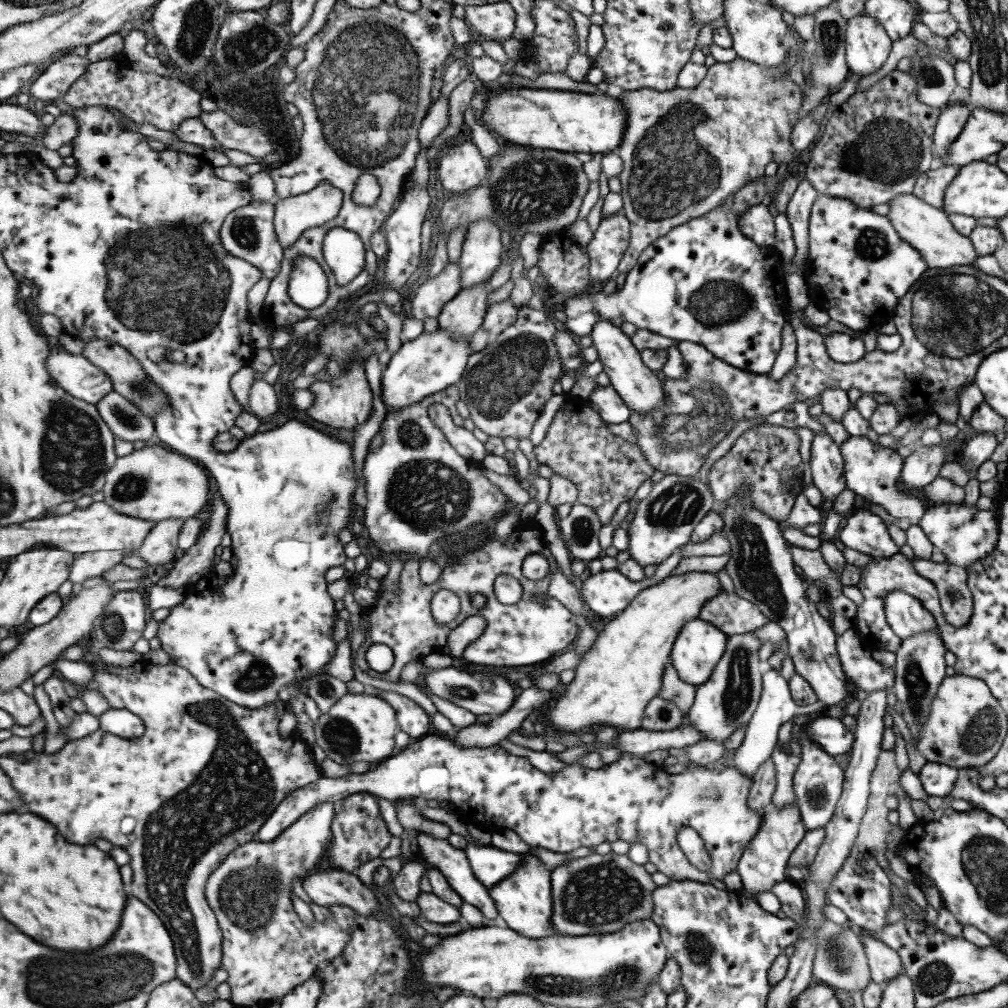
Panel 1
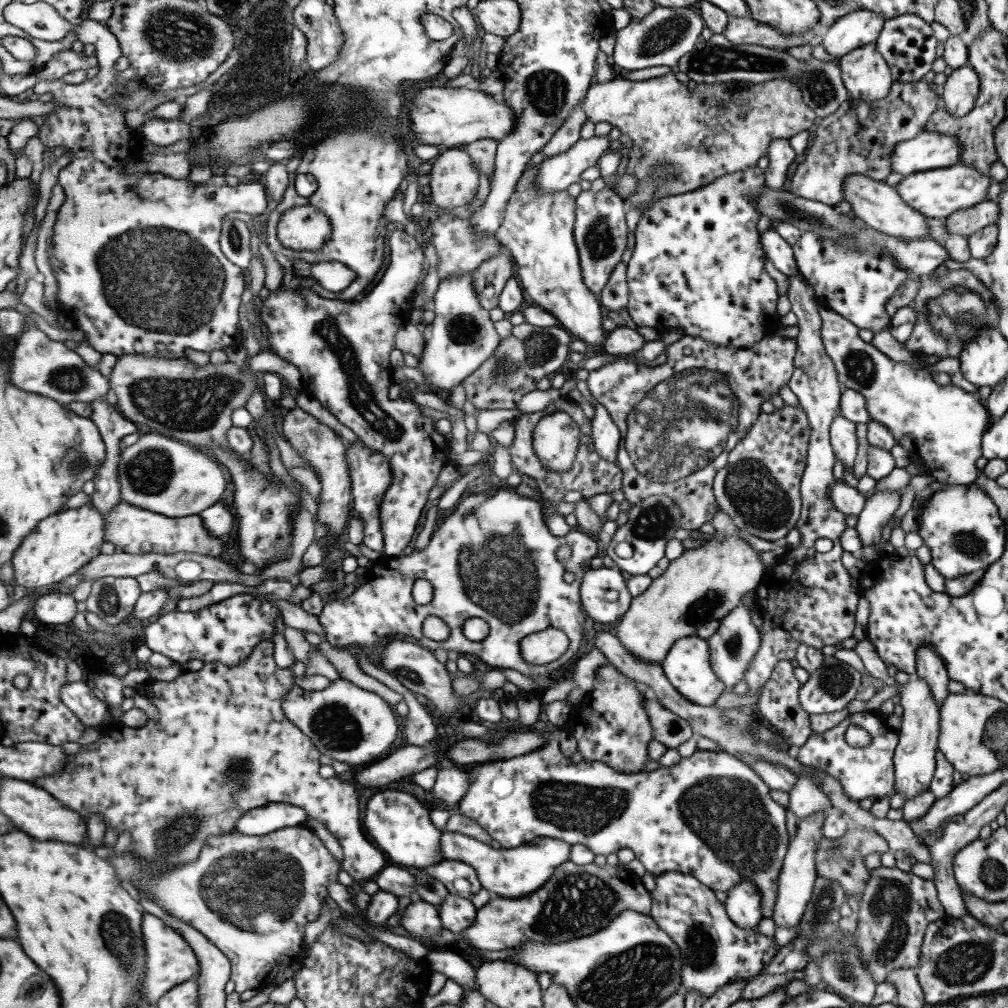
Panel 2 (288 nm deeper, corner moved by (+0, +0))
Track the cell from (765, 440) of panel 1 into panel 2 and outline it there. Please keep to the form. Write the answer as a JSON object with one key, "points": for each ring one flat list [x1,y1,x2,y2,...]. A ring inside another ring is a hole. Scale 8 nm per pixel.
{"points":[[783,406,771,414,761,414,751,430,741,438,727,456,725,468,721,468,713,478,713,494,719,506,719,512,725,512,739,530,745,530,767,542,783,542,783,538,795,528,797,518,801,516,801,476,807,466,807,446,809,446,811,426,803,408]]}

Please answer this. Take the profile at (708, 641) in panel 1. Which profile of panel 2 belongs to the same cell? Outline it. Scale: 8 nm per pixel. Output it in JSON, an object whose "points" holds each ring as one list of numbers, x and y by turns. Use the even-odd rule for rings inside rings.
{"points":[[687,636,677,640,669,652,665,654,665,660,661,662,663,674,667,676,669,684,689,702,699,704,699,706,713,706,715,700,721,696,721,692,725,690,721,680,717,678,717,674,713,672,711,664,709,664,709,644,707,640,699,638,699,636]]}

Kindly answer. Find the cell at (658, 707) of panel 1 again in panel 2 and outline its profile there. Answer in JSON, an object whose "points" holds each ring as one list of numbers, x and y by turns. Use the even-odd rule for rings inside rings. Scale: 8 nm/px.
{"points":[[651,694,645,696,645,702,647,702,645,710,651,722,651,732,655,742,667,746,667,750,677,750,681,744,685,744,691,738,693,728,687,724,687,720,665,710]]}

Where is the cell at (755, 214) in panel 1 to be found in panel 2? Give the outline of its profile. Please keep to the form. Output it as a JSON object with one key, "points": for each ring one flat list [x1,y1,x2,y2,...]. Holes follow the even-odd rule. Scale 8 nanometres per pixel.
{"points":[[773,226,767,228,763,234,759,234,759,242,763,246,763,254,767,256,767,260,775,266,775,270,779,274,783,274,785,278,795,276,795,260,793,260,793,248,789,242,785,242,775,230]]}

